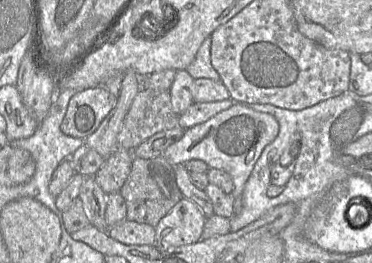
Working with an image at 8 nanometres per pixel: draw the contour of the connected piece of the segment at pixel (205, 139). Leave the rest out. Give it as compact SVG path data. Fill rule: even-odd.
M235 103L207 121L185 129L182 138L171 144L162 157L173 166L198 159L204 161L209 168L229 173L233 179L231 192L234 199L233 209L234 213L237 213L242 208L244 188L255 163L264 148L276 138L278 132L279 123L274 116L255 111L243 103Z

